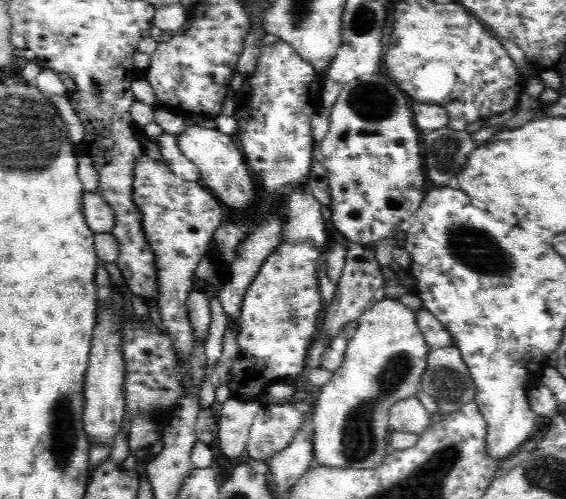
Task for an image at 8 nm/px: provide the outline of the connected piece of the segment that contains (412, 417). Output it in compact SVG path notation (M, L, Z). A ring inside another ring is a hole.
M415 395L398 402L390 409L390 427L395 431L422 433L432 421L432 415Z

